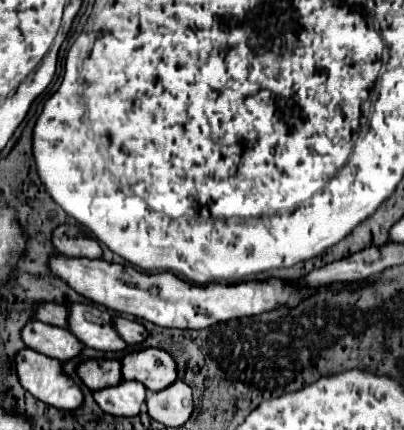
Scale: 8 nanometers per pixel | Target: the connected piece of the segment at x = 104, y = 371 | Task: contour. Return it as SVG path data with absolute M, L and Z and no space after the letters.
M85 360L77 372L83 384L91 390L115 386L123 380L121 360Z

